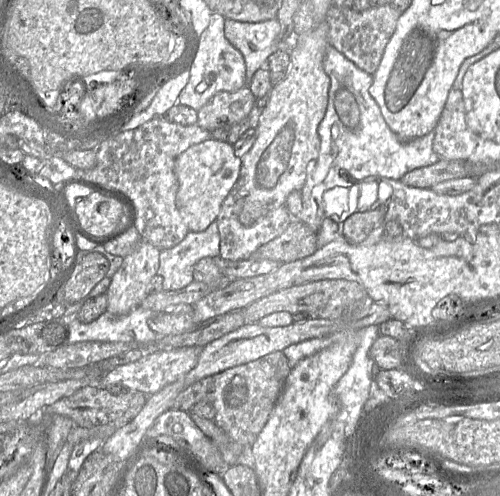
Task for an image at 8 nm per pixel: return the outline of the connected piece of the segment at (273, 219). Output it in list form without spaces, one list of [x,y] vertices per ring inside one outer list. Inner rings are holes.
[[[239,177],[236,185],[224,200],[217,216],[216,221],[220,234],[220,257],[223,259],[231,261],[249,259],[259,247],[280,236],[294,219],[286,206],[280,206],[260,217],[253,225],[244,226],[239,221],[239,215],[243,209],[246,195],[247,191]]]

